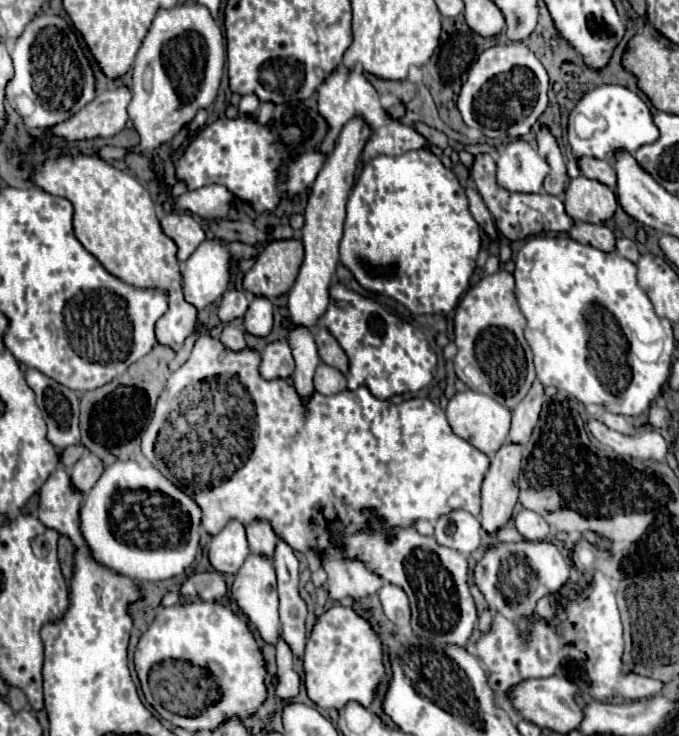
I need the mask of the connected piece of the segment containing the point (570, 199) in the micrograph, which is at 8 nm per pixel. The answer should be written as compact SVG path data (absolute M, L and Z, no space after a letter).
M583 175L569 181L563 203L565 211L575 221L585 221L585 223L603 223L609 217L613 217L617 209L615 191Z

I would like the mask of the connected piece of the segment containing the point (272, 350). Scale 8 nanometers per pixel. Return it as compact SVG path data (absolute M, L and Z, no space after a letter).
M287 341L269 343L261 353L261 375L265 379L287 379L293 375L293 355Z

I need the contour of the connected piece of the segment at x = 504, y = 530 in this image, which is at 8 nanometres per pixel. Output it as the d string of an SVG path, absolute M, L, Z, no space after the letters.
M506 524L496 534L496 538L503 542L518 542L523 540L523 536L519 534L513 524Z

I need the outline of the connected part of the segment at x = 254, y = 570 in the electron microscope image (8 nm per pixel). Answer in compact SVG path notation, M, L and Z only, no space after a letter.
M251 553L235 575L235 581L231 585L231 599L237 603L241 613L249 619L249 623L255 625L261 639L265 643L275 645L279 639L279 613L277 613L277 577L273 571L273 563L265 557Z

